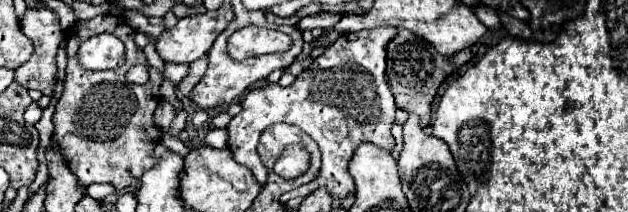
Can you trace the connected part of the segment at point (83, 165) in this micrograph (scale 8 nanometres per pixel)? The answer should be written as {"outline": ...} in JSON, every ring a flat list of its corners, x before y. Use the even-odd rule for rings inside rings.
{"outline":[[96,16,92,20,78,20,74,26,70,26,70,30,66,30,66,52,68,66,64,78,64,92,56,104,56,112,52,118,56,146,68,160,70,170,78,176,82,186,106,182,112,184,116,190,124,190,156,162,152,152,162,132,152,122,152,114,158,106,156,98,160,98,158,88,162,84,162,74,150,66,148,84,138,86,126,82,124,74,140,62,146,64,146,56,134,44,134,28,130,28,122,18,116,16],[100,32,116,34,126,44,126,64,118,70,92,72,82,68,76,58,80,44]]}

